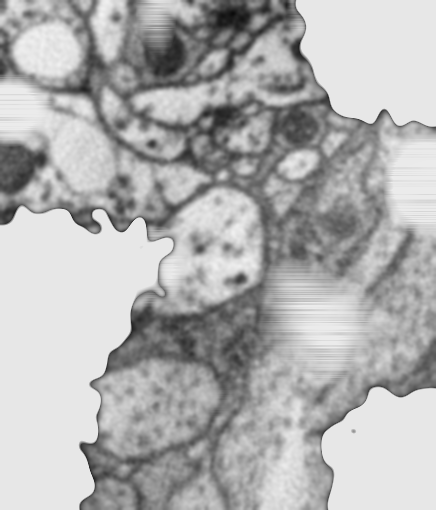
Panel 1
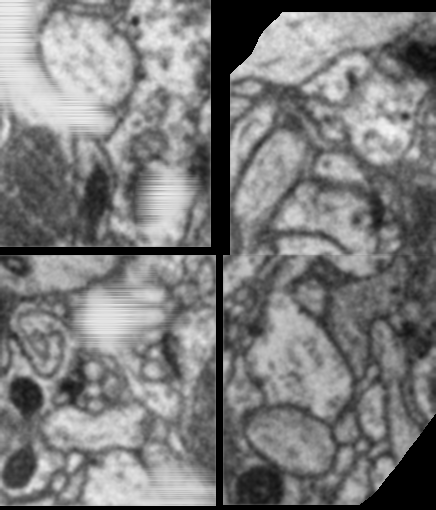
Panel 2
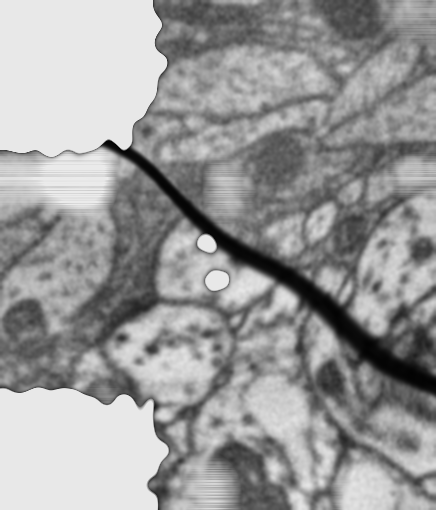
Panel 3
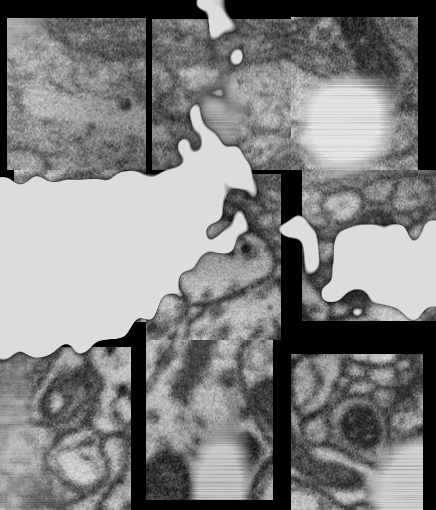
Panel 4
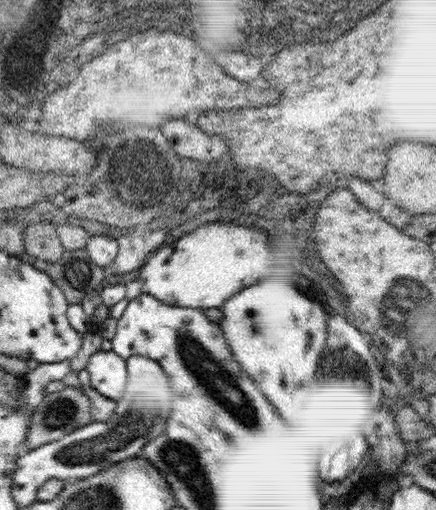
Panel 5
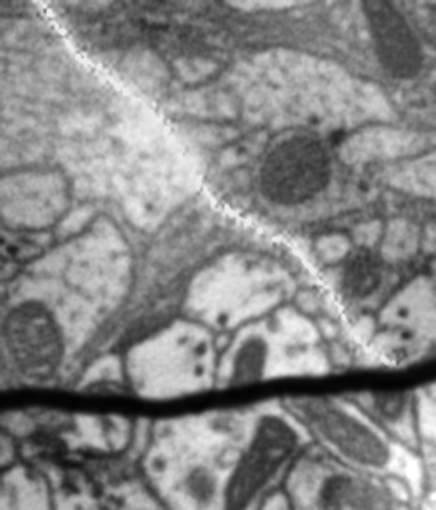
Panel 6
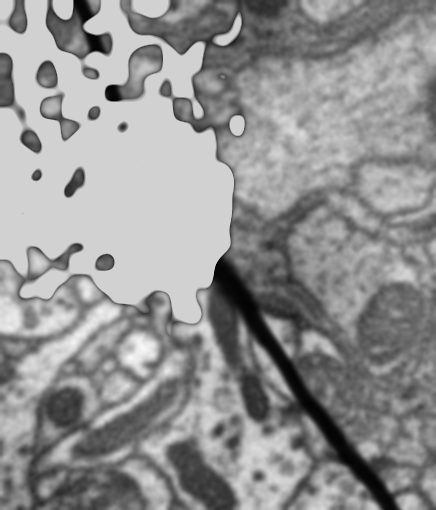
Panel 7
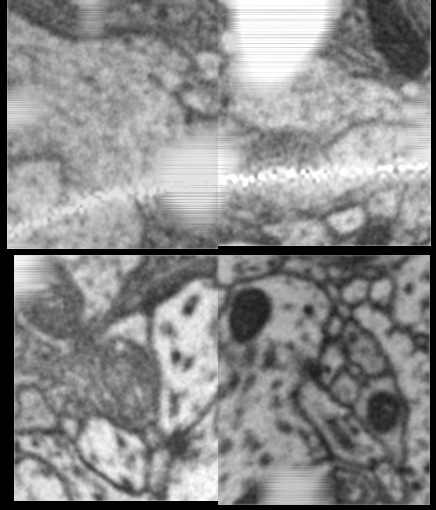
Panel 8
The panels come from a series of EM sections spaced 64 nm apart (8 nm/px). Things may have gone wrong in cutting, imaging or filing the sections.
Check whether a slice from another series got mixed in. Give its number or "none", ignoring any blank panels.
2

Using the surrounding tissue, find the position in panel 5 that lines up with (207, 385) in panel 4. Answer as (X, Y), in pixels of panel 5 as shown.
(209, 404)

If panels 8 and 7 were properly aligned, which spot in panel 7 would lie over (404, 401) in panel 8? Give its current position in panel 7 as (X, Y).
(42, 400)

